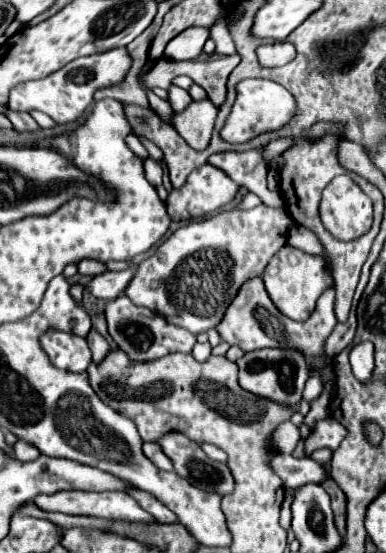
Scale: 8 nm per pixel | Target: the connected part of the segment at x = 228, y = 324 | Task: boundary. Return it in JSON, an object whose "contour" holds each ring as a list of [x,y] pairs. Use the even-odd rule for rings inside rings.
{"contour":[[[253,277],[239,287],[237,297],[227,307],[221,325],[217,325],[217,331],[223,337],[223,341],[227,341],[229,345],[237,345],[243,351],[255,351],[255,349],[263,349],[263,347],[299,347],[307,355],[321,355],[327,335],[333,331],[333,327],[337,323],[333,307],[335,307],[335,287],[329,287],[319,297],[311,319],[307,319],[303,323],[293,321],[293,319],[281,315],[279,309],[273,305],[273,301],[269,299],[269,295],[265,291],[263,279]]]}

